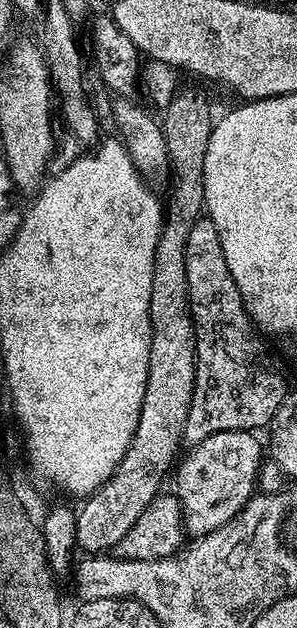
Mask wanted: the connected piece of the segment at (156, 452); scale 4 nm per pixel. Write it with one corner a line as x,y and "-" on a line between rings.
186,89
179,90
174,100
164,108
164,115
166,119
163,118
161,124
170,158
170,203
168,199
152,269
150,352
144,405
128,453
124,453
120,465
116,465
112,477
104,481
100,489
85,496
83,503
86,504
77,508
76,537
78,547
86,553
106,553
113,549
120,537
136,525
136,517
140,517
140,513
144,513
148,504
163,490
162,482
169,471
171,474
179,458
178,446
183,446
188,409
192,405
196,357
186,272
186,242
192,225
204,211
204,156
208,153
208,137
216,119
210,116
210,103
205,93

